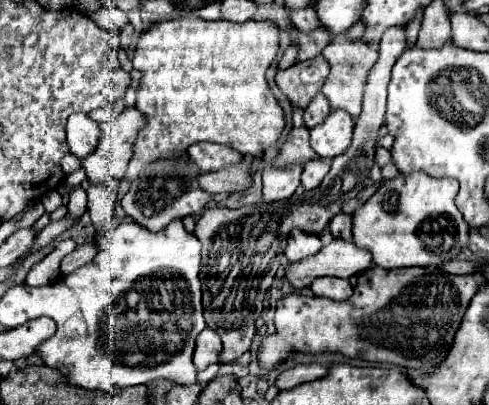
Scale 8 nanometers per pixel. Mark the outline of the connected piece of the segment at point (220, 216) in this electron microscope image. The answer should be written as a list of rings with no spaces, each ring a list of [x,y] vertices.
[[[391,28],[387,30],[387,34],[383,34],[383,42],[379,44],[379,60],[375,62],[375,66],[371,68],[367,86],[365,86],[365,98],[363,98],[363,112],[355,122],[353,128],[353,140],[351,146],[345,150],[345,154],[341,154],[339,158],[333,158],[331,170],[325,176],[325,180],[321,182],[321,186],[317,186],[315,190],[307,190],[303,192],[303,196],[299,198],[297,194],[287,198],[287,202],[259,202],[253,206],[243,206],[237,210],[229,210],[225,206],[211,206],[203,212],[201,220],[195,226],[195,236],[197,240],[203,244],[203,266],[201,266],[201,284],[203,284],[203,308],[205,308],[205,322],[207,326],[211,326],[223,340],[223,354],[221,354],[221,364],[233,362],[237,360],[243,352],[249,350],[253,336],[255,336],[255,322],[261,316],[263,310],[263,298],[265,292],[271,288],[271,282],[275,278],[275,272],[283,260],[283,250],[287,244],[287,236],[293,228],[305,230],[305,232],[313,232],[319,234],[329,220],[341,212],[341,206],[345,202],[349,202],[351,198],[355,198],[363,186],[369,180],[369,170],[375,162],[375,146],[377,146],[377,138],[379,138],[379,128],[385,124],[385,104],[387,104],[387,86],[389,86],[389,78],[391,78],[391,68],[397,62],[399,54],[405,50],[405,30],[403,28]]]

